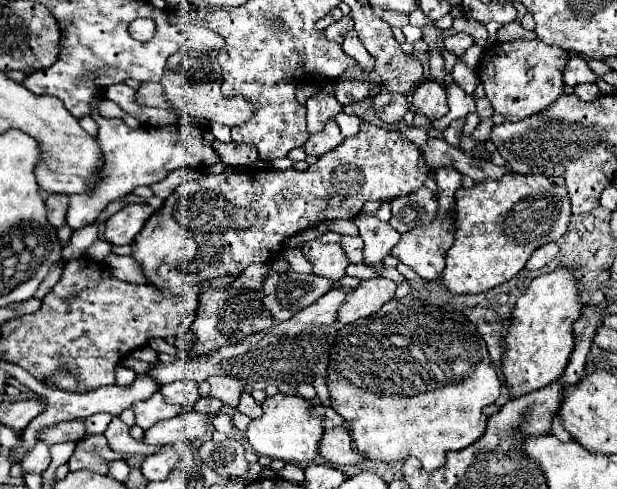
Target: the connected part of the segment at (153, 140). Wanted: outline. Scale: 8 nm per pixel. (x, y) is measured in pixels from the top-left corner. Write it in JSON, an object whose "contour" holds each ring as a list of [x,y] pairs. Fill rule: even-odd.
{"contour":[[[100,101],[92,104],[92,118],[98,124],[98,144],[102,148],[102,166],[98,168],[96,184],[90,192],[72,194],[66,222],[74,230],[84,228],[96,220],[96,216],[108,206],[108,202],[130,194],[136,186],[150,186],[168,176],[168,172],[178,168],[200,168],[220,162],[218,152],[212,148],[214,136],[210,130],[198,128],[194,124],[174,124],[174,126],[140,126],[128,128],[120,118],[104,118],[99,113]]]}

